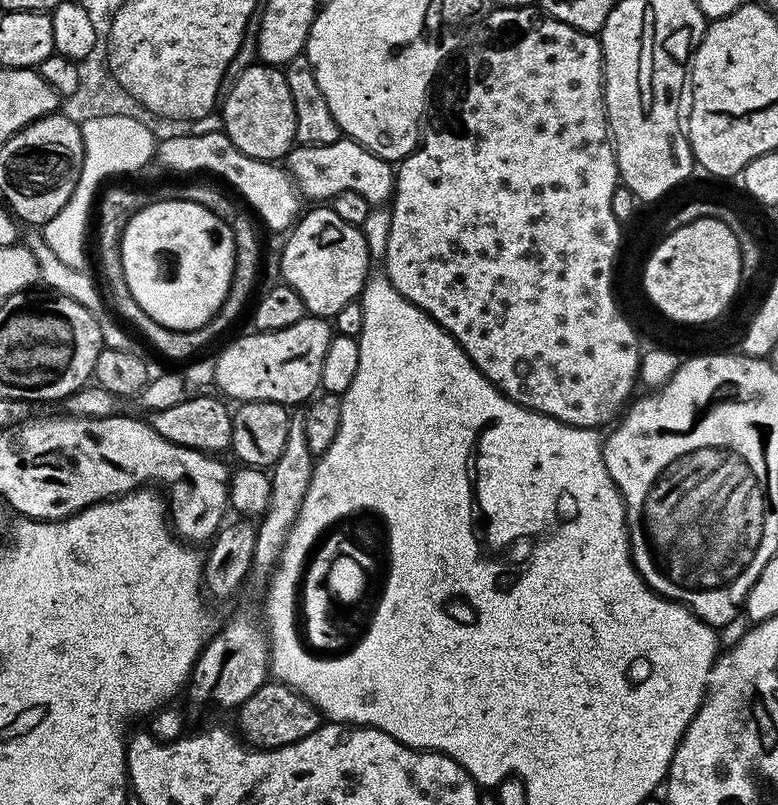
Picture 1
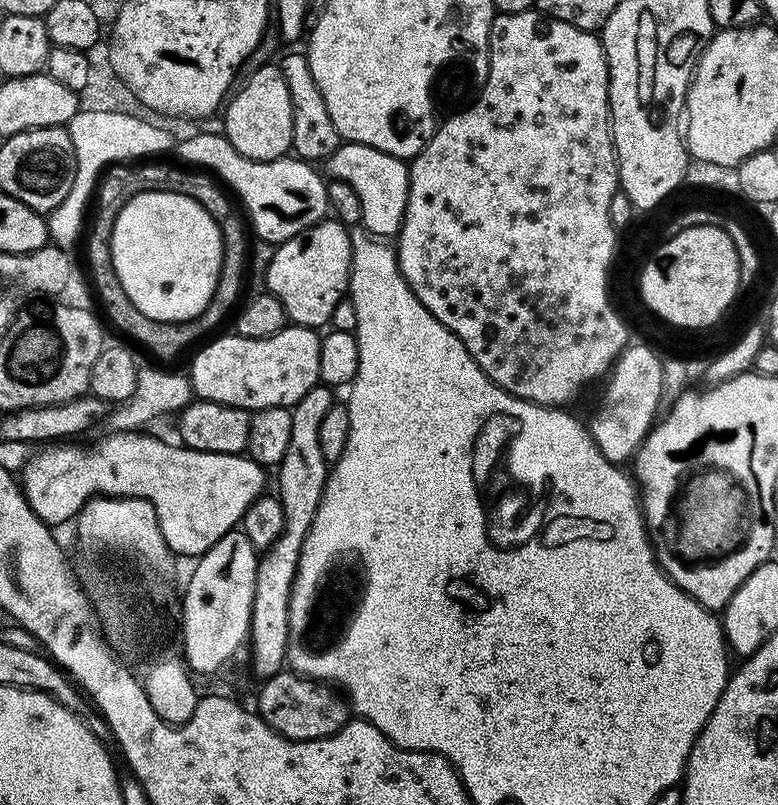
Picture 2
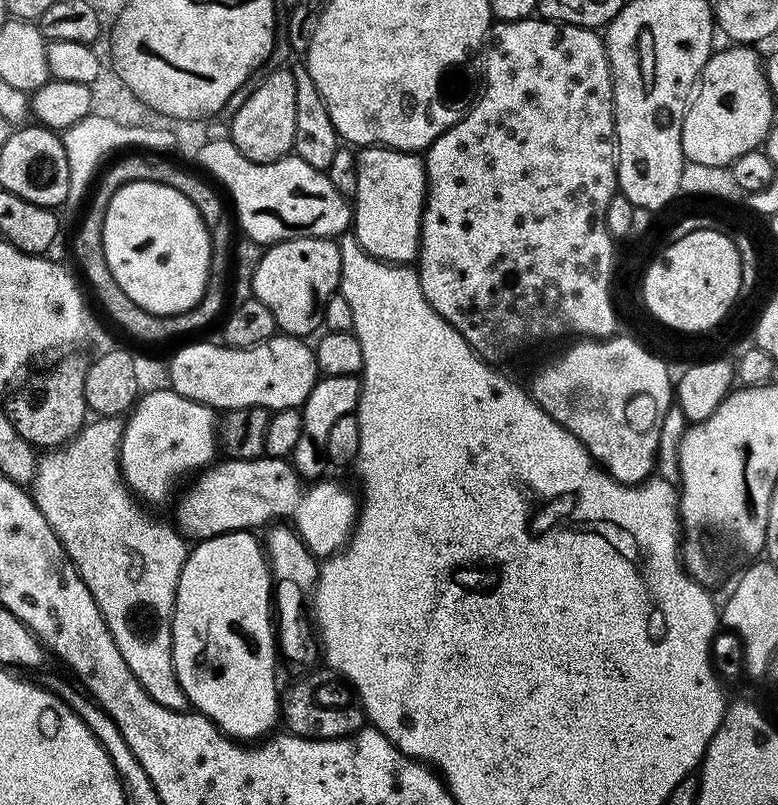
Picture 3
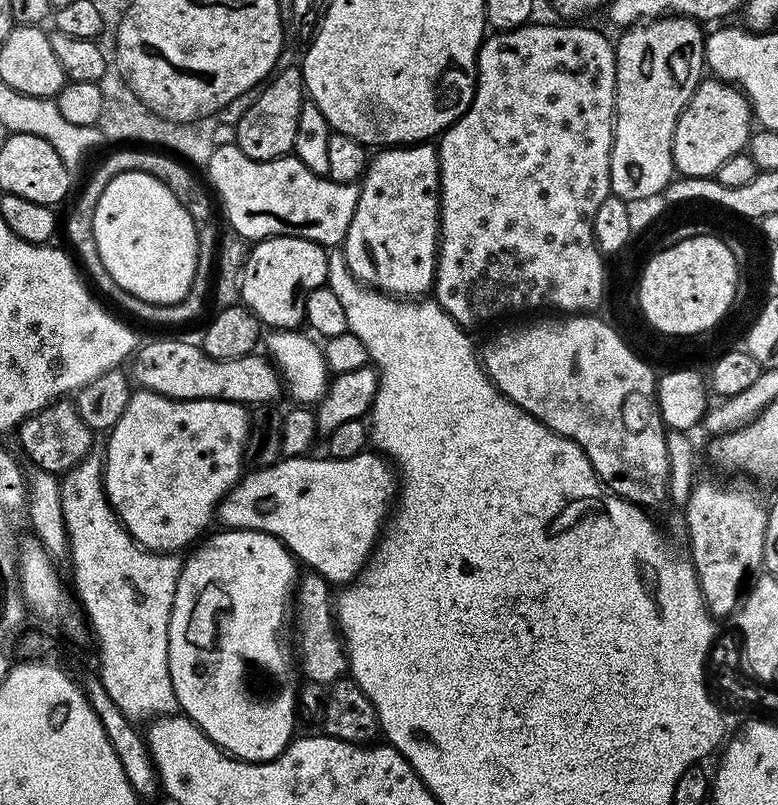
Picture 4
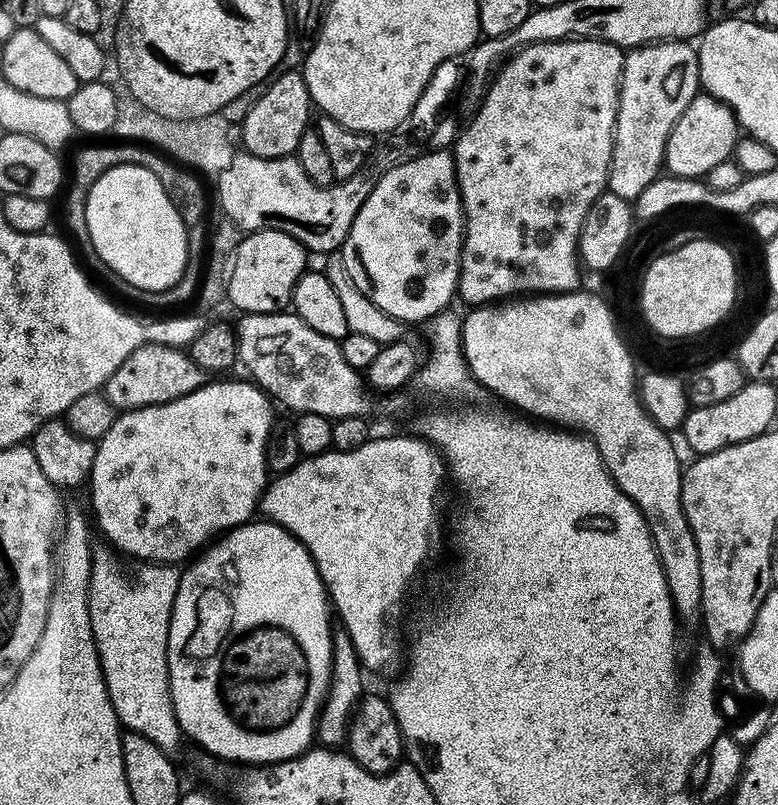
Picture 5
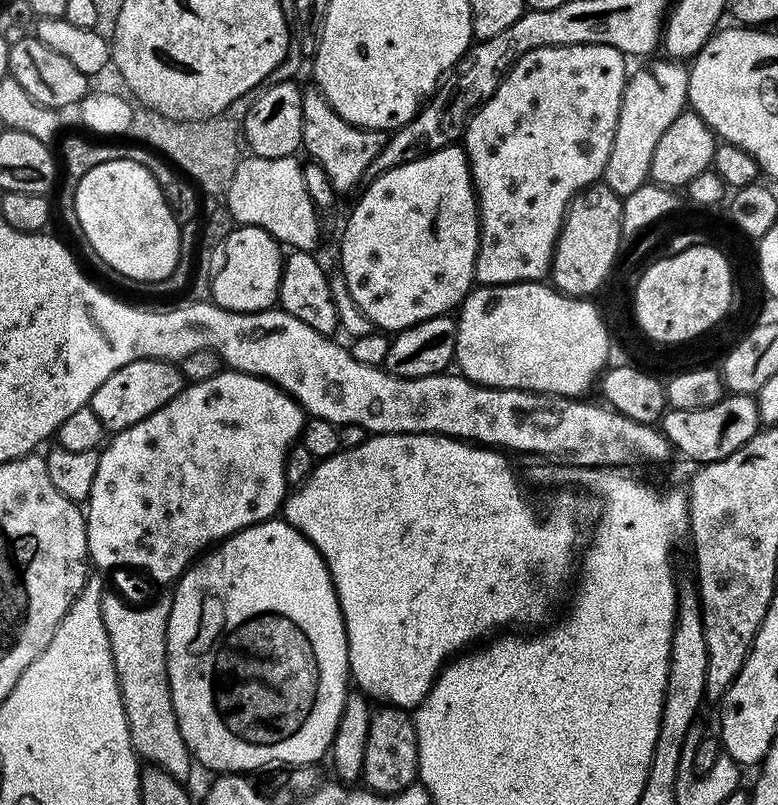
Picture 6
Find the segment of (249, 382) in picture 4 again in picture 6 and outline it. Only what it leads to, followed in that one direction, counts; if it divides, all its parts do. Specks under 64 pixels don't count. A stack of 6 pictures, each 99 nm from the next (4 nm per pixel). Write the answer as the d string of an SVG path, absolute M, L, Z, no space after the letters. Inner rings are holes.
M135 360L126 362L98 390L94 390L90 401L90 407L94 414L98 414L98 422L102 422L105 433L115 434L142 422L154 410L166 406L182 389L186 387L184 375L175 363L167 360Z

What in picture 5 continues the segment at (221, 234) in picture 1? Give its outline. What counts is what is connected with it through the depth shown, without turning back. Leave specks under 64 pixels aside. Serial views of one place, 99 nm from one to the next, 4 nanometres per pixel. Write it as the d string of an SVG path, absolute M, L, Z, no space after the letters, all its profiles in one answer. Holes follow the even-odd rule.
M119 164L94 186L90 186L90 194L84 199L84 221L88 227L88 233L92 239L91 251L100 255L100 260L125 284L132 284L141 288L143 292L165 292L167 288L173 288L182 277L184 268L190 262L188 256L189 229L184 227L182 218L174 206L172 199L166 194L162 182L150 170L133 164Z

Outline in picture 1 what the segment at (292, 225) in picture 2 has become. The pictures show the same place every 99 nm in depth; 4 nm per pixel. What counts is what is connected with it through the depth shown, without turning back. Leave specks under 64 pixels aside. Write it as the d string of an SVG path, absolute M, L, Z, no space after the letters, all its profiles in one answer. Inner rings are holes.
M223 131L208 134L174 134L169 140L157 143L154 160L157 165L160 163L172 172L213 172L214 175L229 180L244 195L245 202L249 204L247 207L257 217L260 215L264 219L269 233L287 233L301 215L302 197L287 171L275 163L255 160L242 154L242 150L235 148Z

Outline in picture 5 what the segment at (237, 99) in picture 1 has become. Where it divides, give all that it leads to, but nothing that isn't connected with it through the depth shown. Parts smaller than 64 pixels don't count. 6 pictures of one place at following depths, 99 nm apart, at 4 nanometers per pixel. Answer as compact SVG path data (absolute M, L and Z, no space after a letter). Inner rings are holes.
M281 71L263 89L265 92L249 106L248 113L242 119L244 128L243 147L251 155L261 156L267 160L283 160L295 153L302 134L310 126L308 115L314 112L314 105L304 81L303 71L283 72Z

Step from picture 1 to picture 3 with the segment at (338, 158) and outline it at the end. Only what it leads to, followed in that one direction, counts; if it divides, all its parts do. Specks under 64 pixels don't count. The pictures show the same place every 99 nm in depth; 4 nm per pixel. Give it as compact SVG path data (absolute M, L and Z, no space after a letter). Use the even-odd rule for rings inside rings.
M364 146L359 149L356 157L356 169L358 170L358 186L354 193L354 228L361 237L372 236L370 251L377 260L384 260L387 264L399 264L408 266L417 259L420 251L420 223L424 213L424 198L428 194L428 175L424 172L424 161L419 155L410 152L400 152L396 148L382 148L379 146Z

